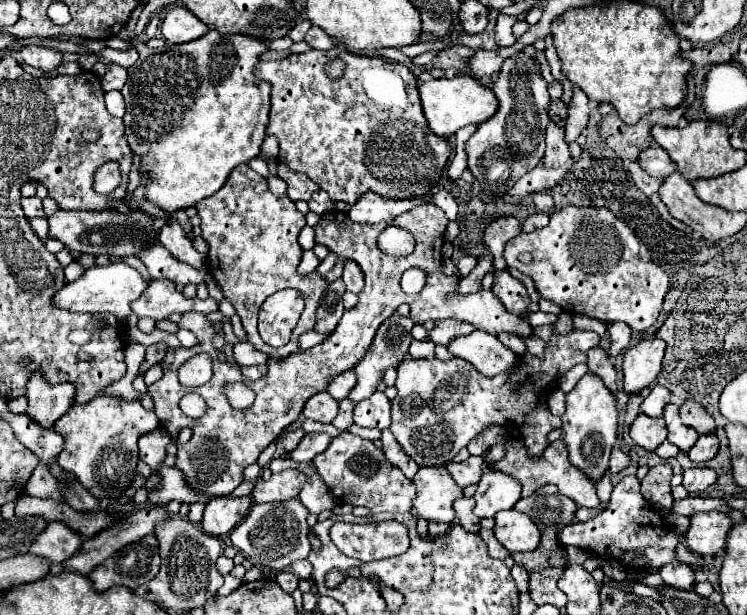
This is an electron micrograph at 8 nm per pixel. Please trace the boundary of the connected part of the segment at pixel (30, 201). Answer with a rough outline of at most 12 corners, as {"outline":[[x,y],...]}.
{"outline":[[23,197],[23,207],[27,219],[35,215],[45,217],[39,197]]}

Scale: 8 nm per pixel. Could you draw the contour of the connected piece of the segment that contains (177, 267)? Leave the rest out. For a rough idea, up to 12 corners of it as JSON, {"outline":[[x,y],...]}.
{"outline":[[159,241],[137,253],[153,279],[199,285],[205,271],[177,261]]}

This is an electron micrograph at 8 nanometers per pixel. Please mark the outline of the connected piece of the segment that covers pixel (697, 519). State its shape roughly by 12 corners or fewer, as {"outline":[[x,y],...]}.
{"outline":[[721,511],[695,513],[685,543],[697,555],[725,549],[731,529]]}

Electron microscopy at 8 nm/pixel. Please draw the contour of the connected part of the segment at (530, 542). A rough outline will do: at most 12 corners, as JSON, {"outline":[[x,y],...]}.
{"outline":[[515,509],[495,515],[495,537],[509,551],[533,551],[537,525]]}

